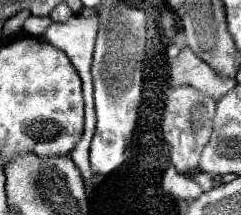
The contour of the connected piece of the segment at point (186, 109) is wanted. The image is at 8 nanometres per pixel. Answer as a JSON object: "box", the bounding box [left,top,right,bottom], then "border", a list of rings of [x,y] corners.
{"box":[163,85,217,173],"border":[[[189,85],[171,89],[165,103],[165,113],[163,113],[163,137],[169,143],[171,163],[175,165],[179,173],[187,173],[199,165],[201,151],[211,137],[215,103],[217,101],[213,97],[207,97],[207,93],[199,93],[197,89],[191,89]]]}

